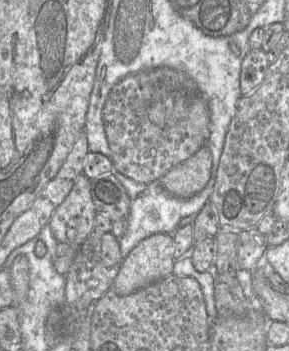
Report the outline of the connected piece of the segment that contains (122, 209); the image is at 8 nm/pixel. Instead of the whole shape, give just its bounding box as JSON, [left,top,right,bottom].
[90,172,131,221]

